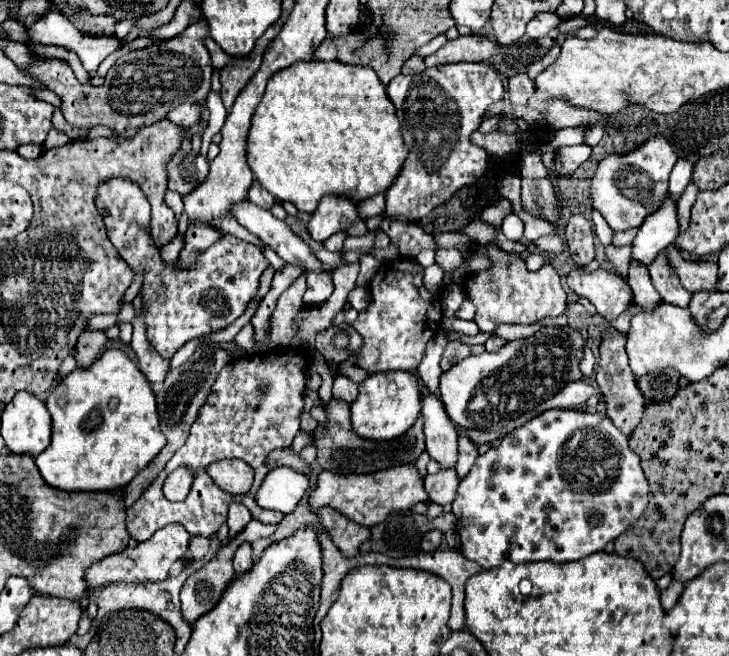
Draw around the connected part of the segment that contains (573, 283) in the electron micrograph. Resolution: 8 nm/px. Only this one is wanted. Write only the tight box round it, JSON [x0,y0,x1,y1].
[568,270,634,322]

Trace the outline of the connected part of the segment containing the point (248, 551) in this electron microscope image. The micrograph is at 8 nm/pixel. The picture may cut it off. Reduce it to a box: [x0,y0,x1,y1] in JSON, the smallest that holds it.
[234,542,254,574]

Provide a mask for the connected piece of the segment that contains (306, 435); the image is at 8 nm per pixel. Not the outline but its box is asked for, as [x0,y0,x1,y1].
[290,430,312,454]

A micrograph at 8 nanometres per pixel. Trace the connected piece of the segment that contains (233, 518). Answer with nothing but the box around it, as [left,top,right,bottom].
[228,504,252,534]

